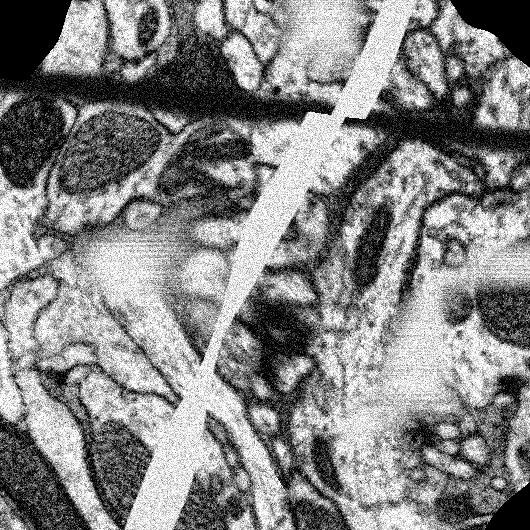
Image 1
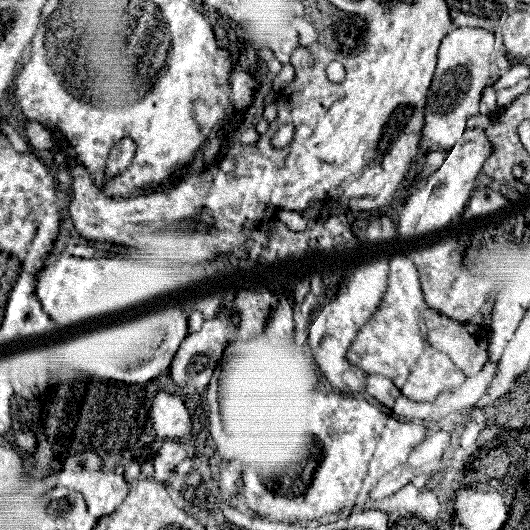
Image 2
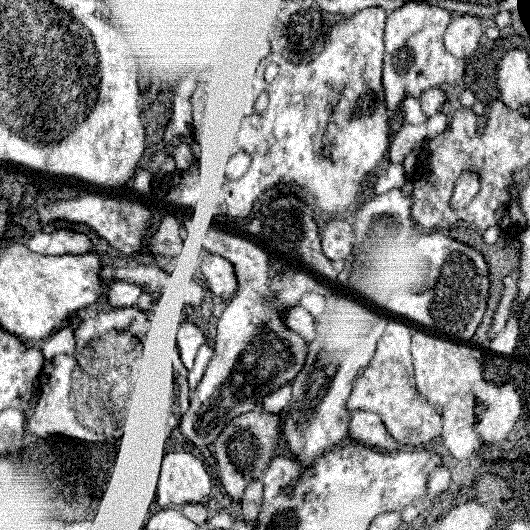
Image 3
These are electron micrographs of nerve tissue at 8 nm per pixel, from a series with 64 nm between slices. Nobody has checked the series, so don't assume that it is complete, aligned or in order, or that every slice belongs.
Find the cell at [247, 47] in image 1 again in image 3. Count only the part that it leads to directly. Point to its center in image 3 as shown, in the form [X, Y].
[5, 434]

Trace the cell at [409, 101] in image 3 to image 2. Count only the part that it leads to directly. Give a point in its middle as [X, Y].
[489, 107]

